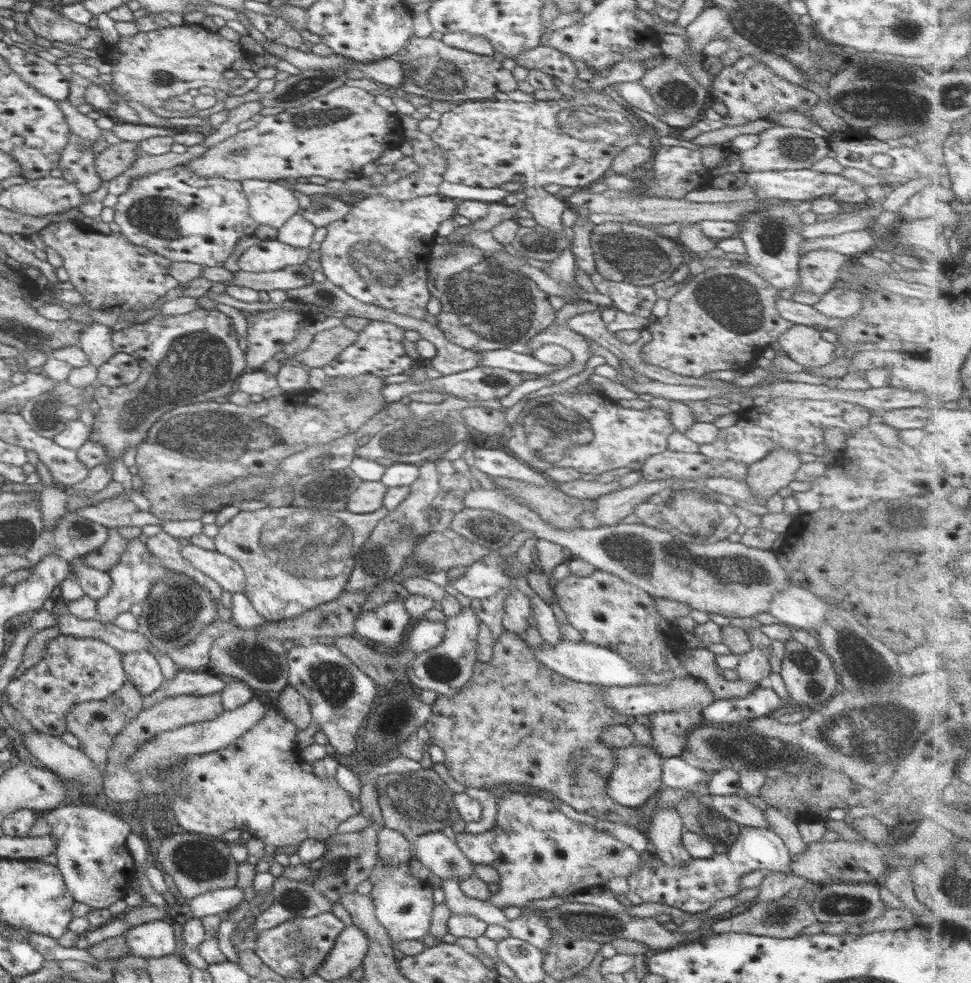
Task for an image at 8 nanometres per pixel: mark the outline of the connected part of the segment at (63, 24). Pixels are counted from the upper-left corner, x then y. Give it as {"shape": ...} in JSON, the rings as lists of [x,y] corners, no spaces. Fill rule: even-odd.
{"shape":[[[40,4],[31,7],[25,13],[25,24],[33,30],[35,36],[41,36],[52,43],[53,41],[76,45],[80,39],[85,39],[89,28],[77,24],[53,11],[53,5]]]}

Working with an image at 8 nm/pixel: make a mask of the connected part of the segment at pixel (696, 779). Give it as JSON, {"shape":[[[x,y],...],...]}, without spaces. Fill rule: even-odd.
{"shape":[[[680,757],[662,759],[660,780],[662,788],[688,790],[701,796],[708,795],[703,772],[686,764]]]}

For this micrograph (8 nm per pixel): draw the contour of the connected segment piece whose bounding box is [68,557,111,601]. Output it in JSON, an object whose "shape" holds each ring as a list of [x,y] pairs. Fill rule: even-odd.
{"shape":[[[79,557],[71,560],[68,577],[72,578],[81,587],[83,594],[94,601],[105,596],[111,589],[111,578],[107,573],[101,573],[94,568],[87,567],[79,561]]]}

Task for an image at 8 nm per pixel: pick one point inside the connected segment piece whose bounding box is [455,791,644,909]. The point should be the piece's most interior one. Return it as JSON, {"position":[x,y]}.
{"position":[538,852]}

